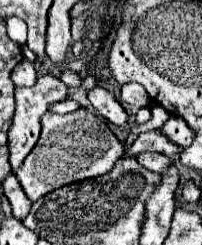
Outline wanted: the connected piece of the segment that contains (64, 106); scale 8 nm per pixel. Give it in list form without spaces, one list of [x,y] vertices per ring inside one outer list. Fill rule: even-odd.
[[[67,98],[63,101],[53,103],[49,107],[49,111],[52,113],[57,113],[57,114],[66,114],[66,113],[75,111],[79,107],[80,107],[79,103],[77,103],[76,101],[70,98]]]

